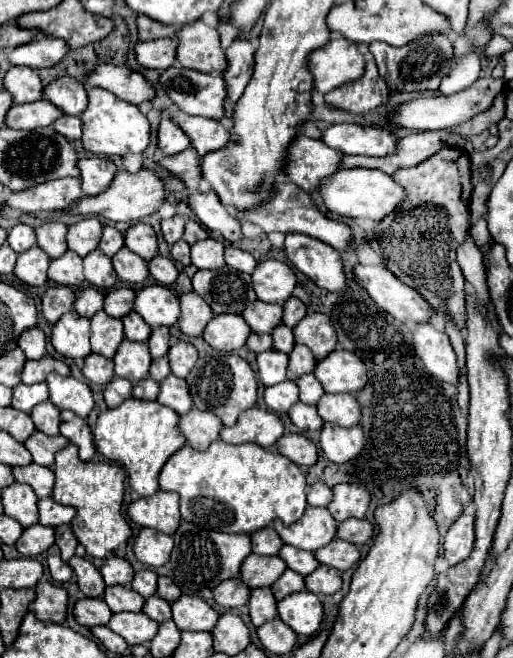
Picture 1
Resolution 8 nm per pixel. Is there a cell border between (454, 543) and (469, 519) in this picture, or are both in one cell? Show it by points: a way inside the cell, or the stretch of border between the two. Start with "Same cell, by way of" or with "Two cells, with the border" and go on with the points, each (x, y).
Same cell, by way of (453, 540)

